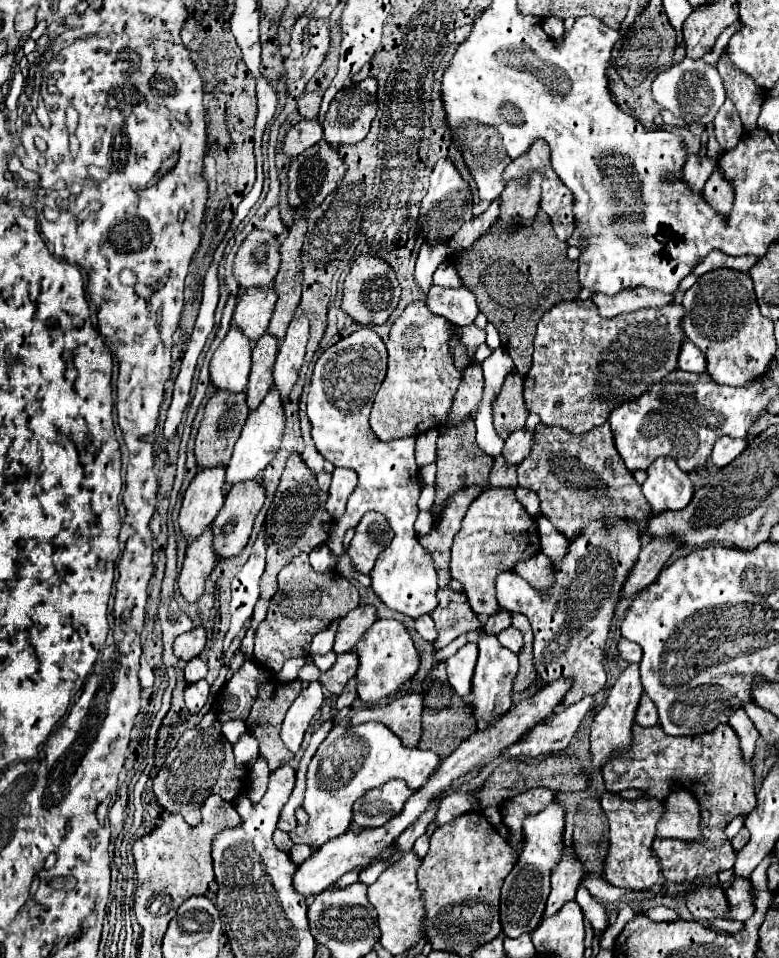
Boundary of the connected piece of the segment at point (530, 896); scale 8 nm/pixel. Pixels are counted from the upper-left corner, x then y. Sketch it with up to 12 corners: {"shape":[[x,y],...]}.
{"shape":[[565,807],[527,817],[501,887],[501,929],[533,933],[561,859]]}

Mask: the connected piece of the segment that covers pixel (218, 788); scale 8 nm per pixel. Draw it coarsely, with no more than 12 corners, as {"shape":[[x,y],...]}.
{"shape":[[221,727],[187,729],[153,781],[189,825],[213,793],[233,801],[247,769]]}

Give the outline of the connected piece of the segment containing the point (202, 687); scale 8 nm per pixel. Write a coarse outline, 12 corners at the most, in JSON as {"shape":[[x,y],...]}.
{"shape":[[197,681],[185,689],[185,705],[201,711],[209,697],[209,683]]}

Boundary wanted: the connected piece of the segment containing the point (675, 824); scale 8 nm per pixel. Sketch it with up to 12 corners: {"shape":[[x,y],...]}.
{"shape":[[695,797],[665,799],[657,835],[693,841],[701,833]]}

